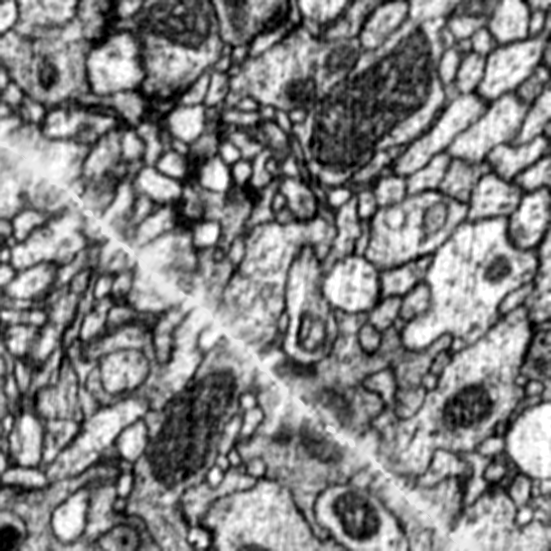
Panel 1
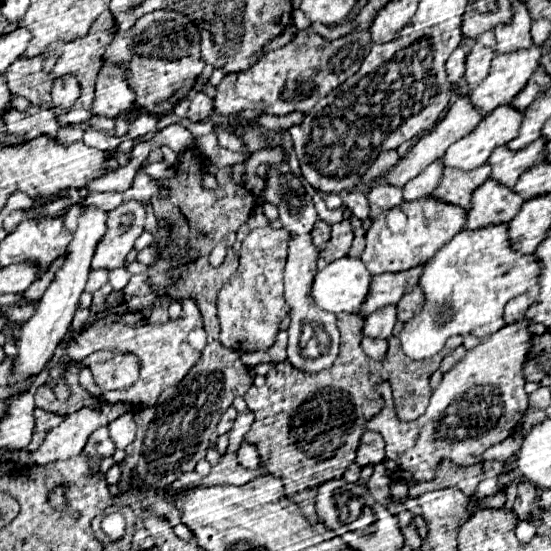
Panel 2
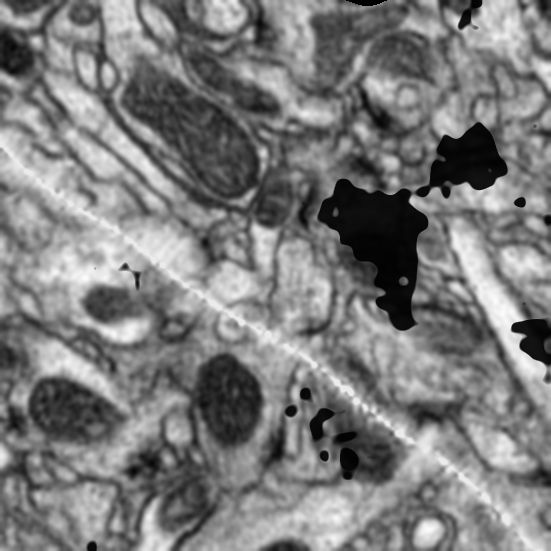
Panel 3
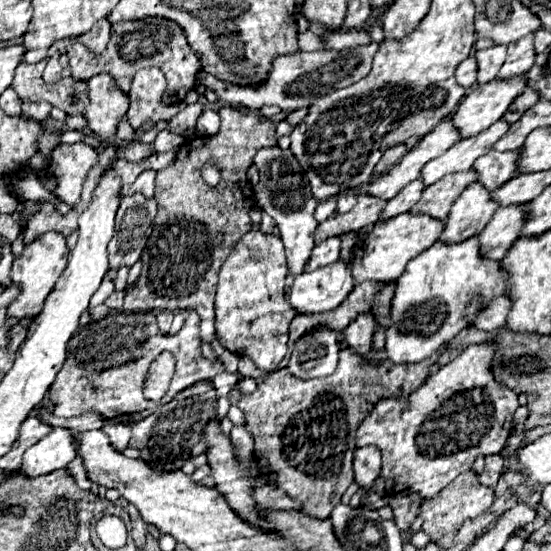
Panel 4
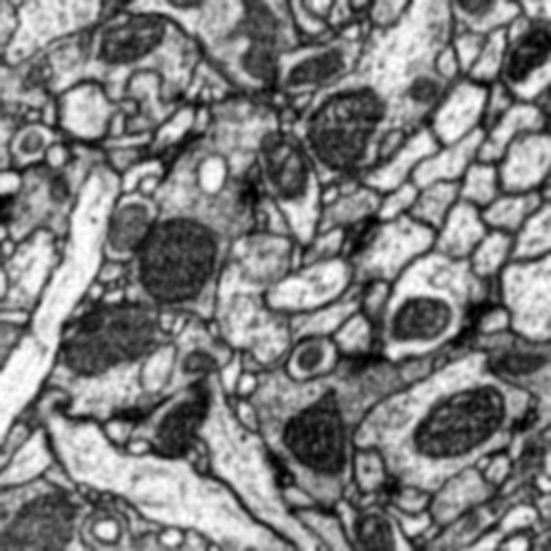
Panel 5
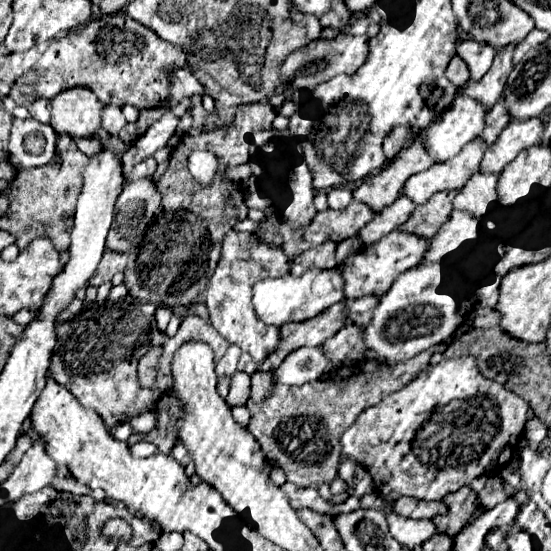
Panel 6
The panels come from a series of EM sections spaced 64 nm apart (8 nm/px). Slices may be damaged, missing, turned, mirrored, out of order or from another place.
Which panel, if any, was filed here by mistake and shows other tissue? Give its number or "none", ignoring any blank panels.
none

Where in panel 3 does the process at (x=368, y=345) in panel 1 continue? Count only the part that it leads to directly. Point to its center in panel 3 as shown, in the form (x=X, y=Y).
(x=173, y=331)

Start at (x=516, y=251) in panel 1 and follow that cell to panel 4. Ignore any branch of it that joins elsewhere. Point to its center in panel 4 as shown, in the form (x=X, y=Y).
(x=444, y=290)

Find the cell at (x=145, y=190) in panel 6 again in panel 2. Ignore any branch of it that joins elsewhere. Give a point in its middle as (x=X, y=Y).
(x=126, y=223)

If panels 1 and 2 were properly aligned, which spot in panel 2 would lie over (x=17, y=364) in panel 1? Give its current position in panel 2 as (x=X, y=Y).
(x=12, y=355)

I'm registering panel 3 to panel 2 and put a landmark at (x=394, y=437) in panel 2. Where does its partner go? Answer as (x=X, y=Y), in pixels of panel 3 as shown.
(x=151, y=418)

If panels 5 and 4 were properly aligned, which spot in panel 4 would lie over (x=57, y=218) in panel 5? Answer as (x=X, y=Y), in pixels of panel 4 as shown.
(x=67, y=221)

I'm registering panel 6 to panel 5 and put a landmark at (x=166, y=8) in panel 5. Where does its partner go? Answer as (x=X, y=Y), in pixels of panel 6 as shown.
(x=153, y=17)

